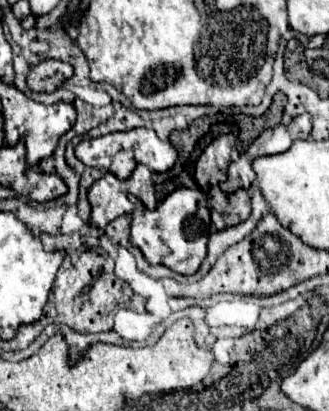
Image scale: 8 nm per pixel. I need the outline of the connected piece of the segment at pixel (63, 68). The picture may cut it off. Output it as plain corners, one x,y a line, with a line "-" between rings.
42,60
28,74
28,88
34,92
54,92
74,76
74,68
62,60

